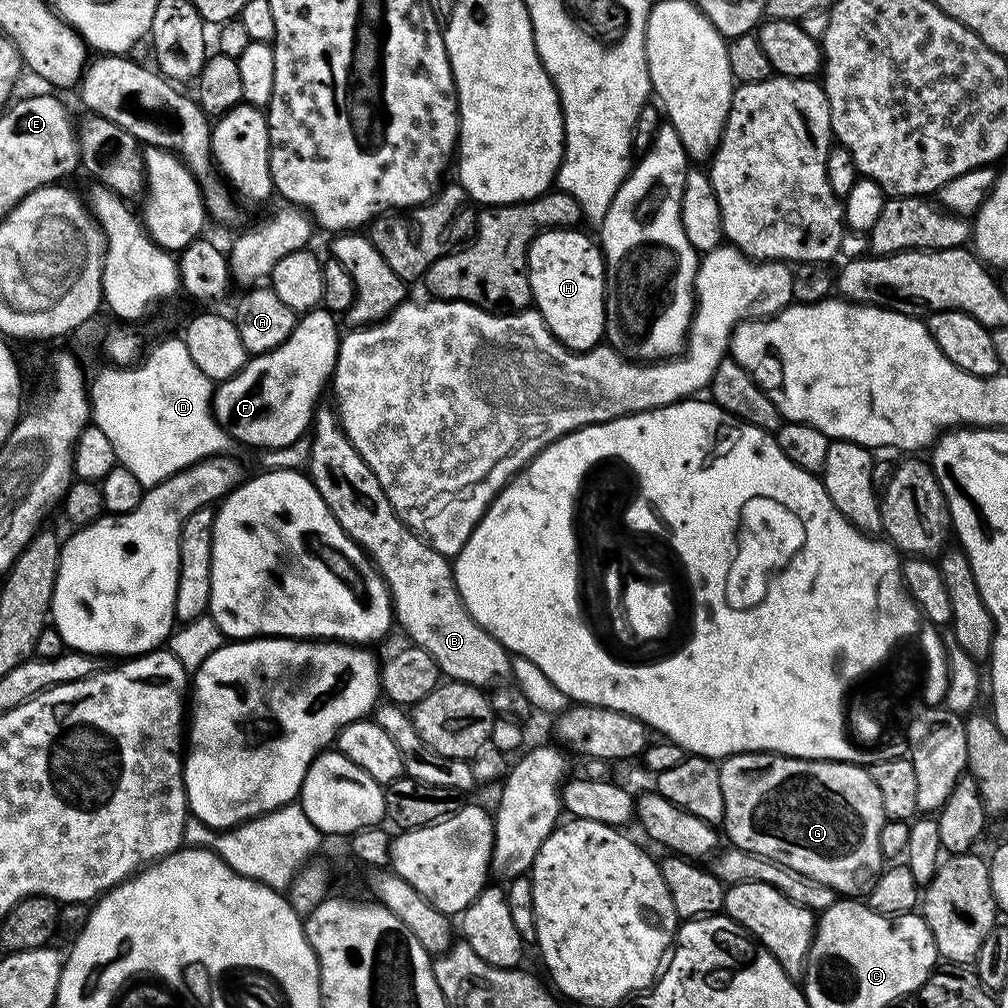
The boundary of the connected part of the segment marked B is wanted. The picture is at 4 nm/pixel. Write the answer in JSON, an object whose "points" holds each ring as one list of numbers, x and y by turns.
{"points":[[317,407,310,425,312,445,306,472,318,494,334,514,338,526,346,530,348,537,368,555,369,560,380,571,380,577,386,582,388,592,392,596,395,623,404,627,405,634,412,639,409,641,415,647,426,650,426,654,430,654,434,662,438,662,441,673,449,681,472,684,481,690,497,682,507,681,504,679,512,676,510,653,466,610,460,592,456,589,456,574,449,557,438,554,438,550,434,550,416,533,410,531,402,522,402,518,398,518,394,506,390,506,390,498,386,498,386,490,382,490,378,478,374,478,374,470,366,466,366,462,358,454,358,450,354,450,350,438,344,433,339,415,331,407,324,407]]}

